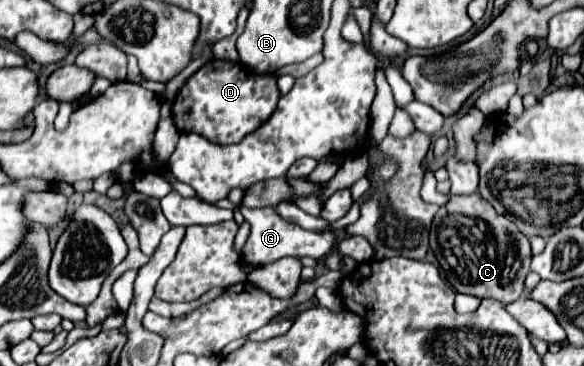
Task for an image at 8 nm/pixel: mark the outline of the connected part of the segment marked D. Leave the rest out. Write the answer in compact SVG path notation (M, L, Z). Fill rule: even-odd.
M210 59L180 89L172 105L172 119L180 133L198 133L212 143L238 143L244 135L262 125L280 99L276 79L258 75L242 63Z

